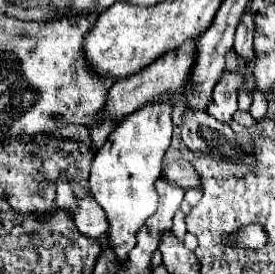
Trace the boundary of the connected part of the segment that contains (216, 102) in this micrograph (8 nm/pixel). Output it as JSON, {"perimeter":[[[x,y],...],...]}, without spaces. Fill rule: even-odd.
{"perimeter":[[[225,72],[219,84],[213,88],[213,98],[211,98],[211,104],[207,106],[207,114],[217,118],[219,122],[229,124],[237,110],[237,88],[241,84],[243,84],[241,74]]]}

